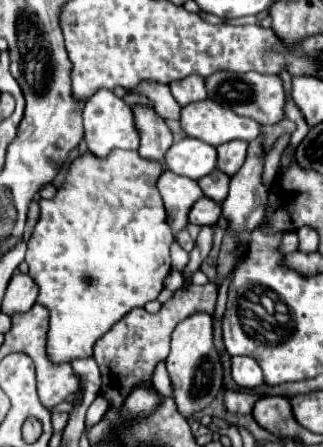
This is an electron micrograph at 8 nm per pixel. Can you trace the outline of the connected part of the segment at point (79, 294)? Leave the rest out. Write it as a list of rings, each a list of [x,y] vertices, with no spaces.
[[[114,150],[106,158],[92,152],[80,154],[68,166],[62,186],[50,200],[40,198],[40,218],[28,240],[26,262],[30,276],[40,288],[38,300],[50,310],[48,356],[54,362],[92,356],[94,342],[112,328],[126,312],[154,300],[170,272],[172,230],[156,188],[162,166],[156,160],[144,160],[138,152]]]

